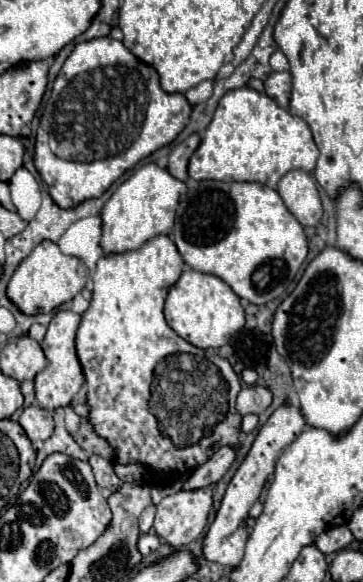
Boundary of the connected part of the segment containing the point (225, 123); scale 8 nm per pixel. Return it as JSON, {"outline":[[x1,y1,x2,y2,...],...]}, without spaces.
{"outline":[[243,86,237,90,229,90,215,110,211,124,205,130,205,142,201,138,199,148,193,152,189,160,189,176,193,180,223,180,223,182,261,182,269,188,277,188,277,182,289,170,301,168,312,173,315,168,319,150,313,142,311,130,307,122,299,116,289,114,287,110,279,108,273,98,265,92,257,92,251,86]]}

